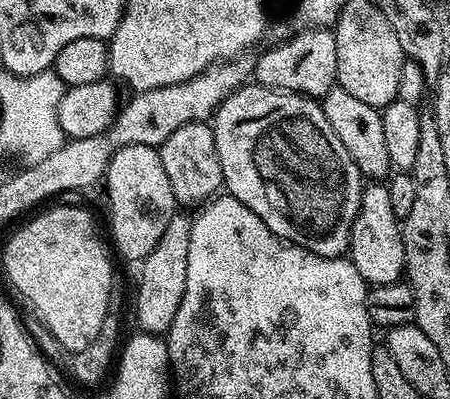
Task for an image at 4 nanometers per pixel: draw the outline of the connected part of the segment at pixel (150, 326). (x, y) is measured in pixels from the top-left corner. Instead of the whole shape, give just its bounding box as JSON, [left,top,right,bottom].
[135,212,191,336]

